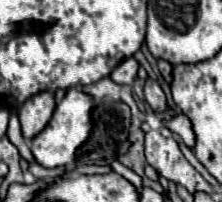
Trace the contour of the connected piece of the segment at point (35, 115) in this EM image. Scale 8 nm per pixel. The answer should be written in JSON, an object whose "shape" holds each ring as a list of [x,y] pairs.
{"shape":[[[40,92],[32,98],[28,98],[28,102],[24,102],[24,106],[18,112],[20,124],[22,124],[22,134],[26,138],[34,138],[40,130],[44,130],[44,126],[48,124],[52,112],[54,112],[56,100],[54,100],[54,92]]]}

